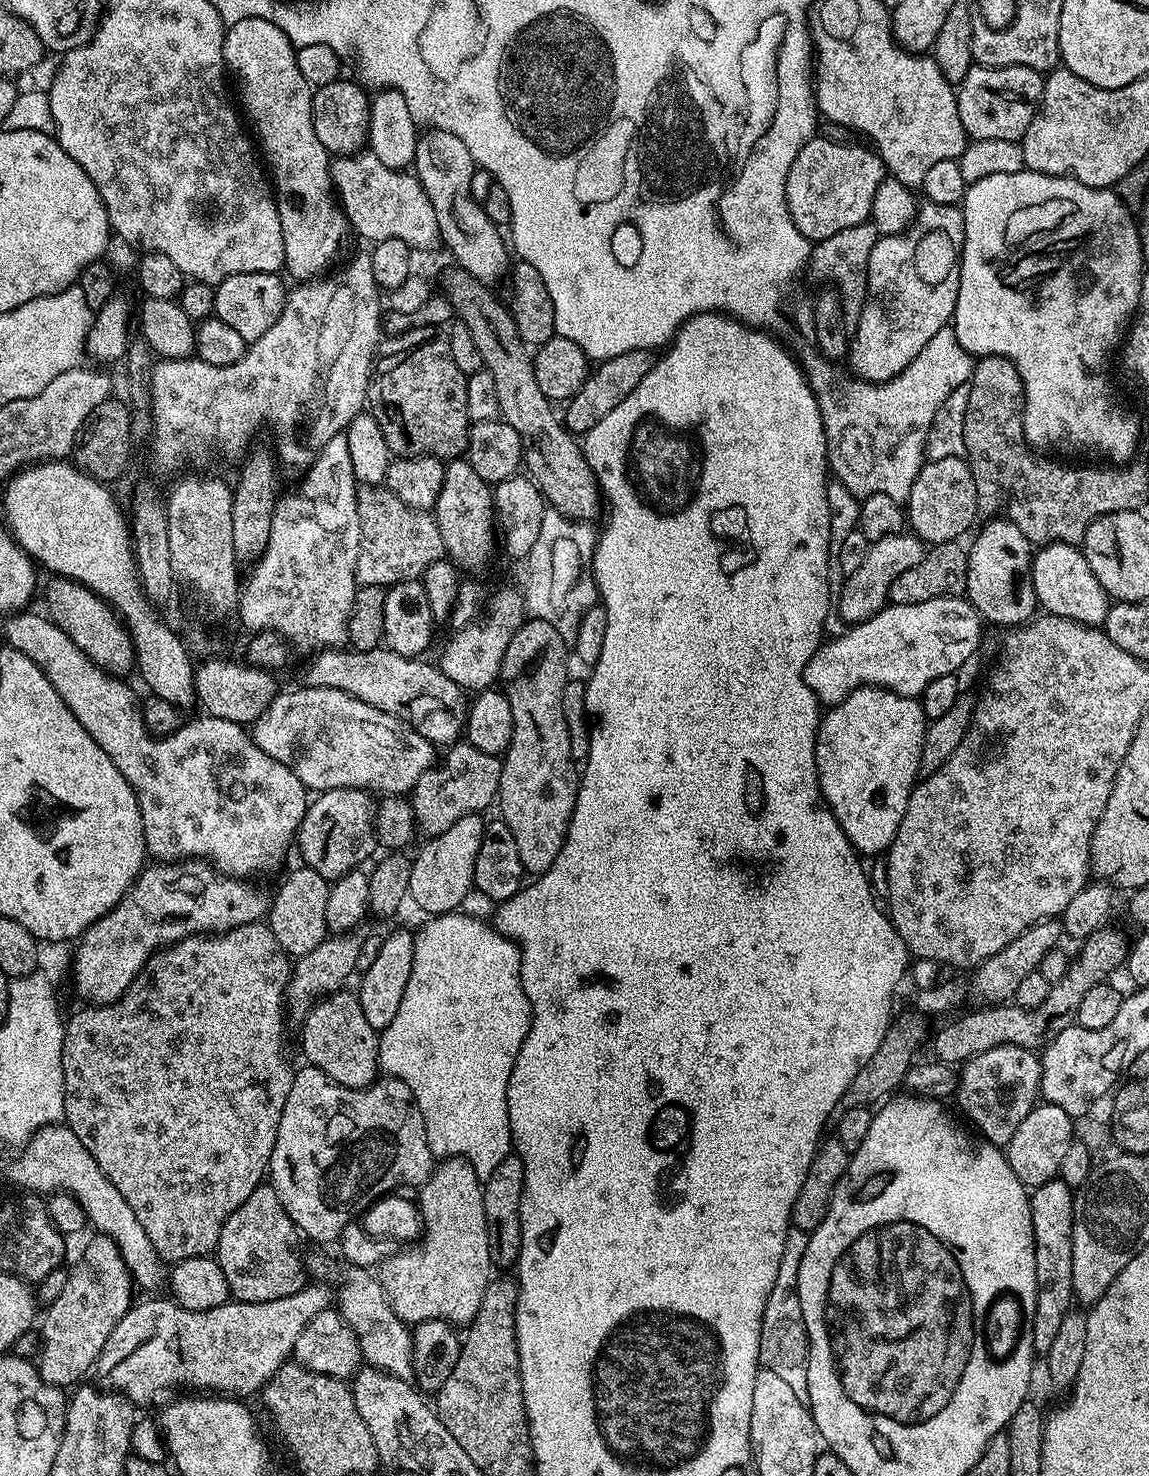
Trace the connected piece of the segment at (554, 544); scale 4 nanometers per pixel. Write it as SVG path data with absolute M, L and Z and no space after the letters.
M555 510L545 511L542 518L542 531L538 534L538 542L534 542L534 550L526 558L528 564L528 585L523 585L524 611L533 620L550 622L569 642L575 641L578 622L586 610L590 610L598 602L596 579L592 573L592 559L596 553L597 533L592 533L593 525L582 520L571 520Z

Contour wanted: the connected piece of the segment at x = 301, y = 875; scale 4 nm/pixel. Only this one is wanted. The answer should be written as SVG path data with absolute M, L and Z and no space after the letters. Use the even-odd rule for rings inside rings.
M297 866L280 886L280 890L271 899L270 907L266 913L268 929L278 938L278 946L287 952L289 957L299 958L310 954L314 946L321 944L329 935L326 926L326 898L330 881L322 878L318 870L310 870Z

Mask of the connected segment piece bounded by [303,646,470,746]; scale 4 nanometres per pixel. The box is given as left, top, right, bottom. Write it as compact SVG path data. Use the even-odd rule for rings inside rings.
M387 646L369 652L344 651L343 647L317 651L304 672L303 683L309 688L342 690L370 706L378 706L378 710L406 722L437 746L451 746L465 735L469 697L435 663L394 654Z

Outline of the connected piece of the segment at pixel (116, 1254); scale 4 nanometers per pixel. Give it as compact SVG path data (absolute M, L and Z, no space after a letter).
M96 1234L93 1237L80 1261L71 1265L70 1278L62 1294L47 1305L45 1312L48 1313L42 1316L42 1347L38 1353L40 1377L61 1390L79 1385L87 1377L84 1375L93 1371L102 1346L106 1346L106 1338L110 1338L114 1326L118 1326L134 1303L132 1275L126 1262L122 1262L118 1246L109 1236Z

